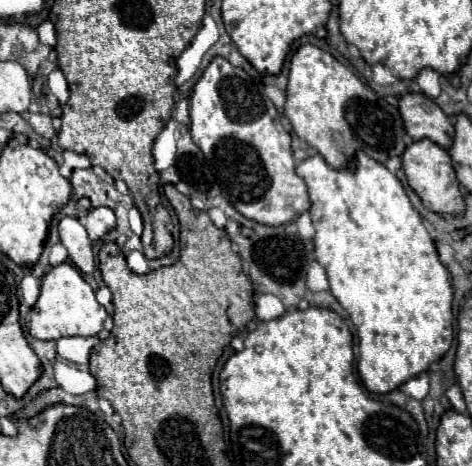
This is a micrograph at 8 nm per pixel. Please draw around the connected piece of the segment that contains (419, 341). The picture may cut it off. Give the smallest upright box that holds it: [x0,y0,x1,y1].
[297,152,453,392]

